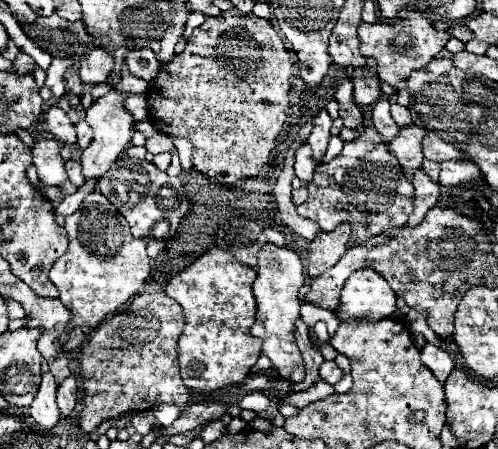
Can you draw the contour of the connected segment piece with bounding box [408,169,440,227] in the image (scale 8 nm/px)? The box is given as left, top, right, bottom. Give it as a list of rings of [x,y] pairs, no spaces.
[[[418,169],[412,183],[414,183],[414,189],[416,189],[416,197],[414,197],[414,211],[408,219],[410,227],[418,225],[422,221],[422,217],[426,215],[426,211],[430,207],[434,207],[440,199],[440,185],[434,183],[422,169]]]

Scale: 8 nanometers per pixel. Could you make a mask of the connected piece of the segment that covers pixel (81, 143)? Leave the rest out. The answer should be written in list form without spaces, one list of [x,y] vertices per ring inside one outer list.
[[[78,121],[78,123],[76,123],[76,133],[78,133],[76,145],[78,145],[80,149],[86,149],[86,147],[90,145],[90,141],[92,141],[92,129],[90,129],[90,125],[88,125],[86,121]]]

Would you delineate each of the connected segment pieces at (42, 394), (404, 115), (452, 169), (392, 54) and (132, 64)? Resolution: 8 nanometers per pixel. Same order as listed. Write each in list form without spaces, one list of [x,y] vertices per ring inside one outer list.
[[[50,371],[42,373],[42,383],[38,387],[38,393],[34,397],[34,403],[30,405],[30,417],[44,429],[52,429],[58,419],[58,405],[56,405],[56,381]]]
[[[392,103],[390,113],[394,115],[394,121],[396,121],[400,127],[414,125],[414,121],[412,121],[412,113],[410,113],[408,107],[402,107],[402,105],[398,105],[398,103]]]
[[[446,161],[440,165],[440,185],[444,187],[466,187],[474,183],[482,183],[482,175],[478,165],[470,165],[470,161]]]
[[[406,9],[402,17],[388,23],[360,23],[358,37],[362,55],[378,61],[378,77],[388,85],[398,85],[406,81],[414,69],[426,67],[446,47],[450,33],[436,31],[420,11]]]
[[[148,47],[138,49],[138,53],[130,53],[130,57],[126,57],[126,65],[132,75],[144,79],[146,83],[150,83],[160,73],[160,67],[162,67],[154,51]]]

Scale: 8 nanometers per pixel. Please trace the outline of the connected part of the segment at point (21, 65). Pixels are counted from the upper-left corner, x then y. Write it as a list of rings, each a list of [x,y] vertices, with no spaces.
[[[20,51],[18,57],[16,57],[16,61],[14,61],[14,69],[16,69],[16,73],[32,73],[34,67],[36,67],[36,63],[32,61],[32,57],[28,57],[26,53]]]

